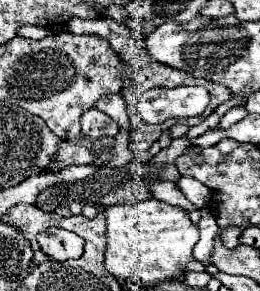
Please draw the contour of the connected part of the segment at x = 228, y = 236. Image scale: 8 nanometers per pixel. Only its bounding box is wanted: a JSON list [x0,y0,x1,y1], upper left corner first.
[221,225,241,249]

